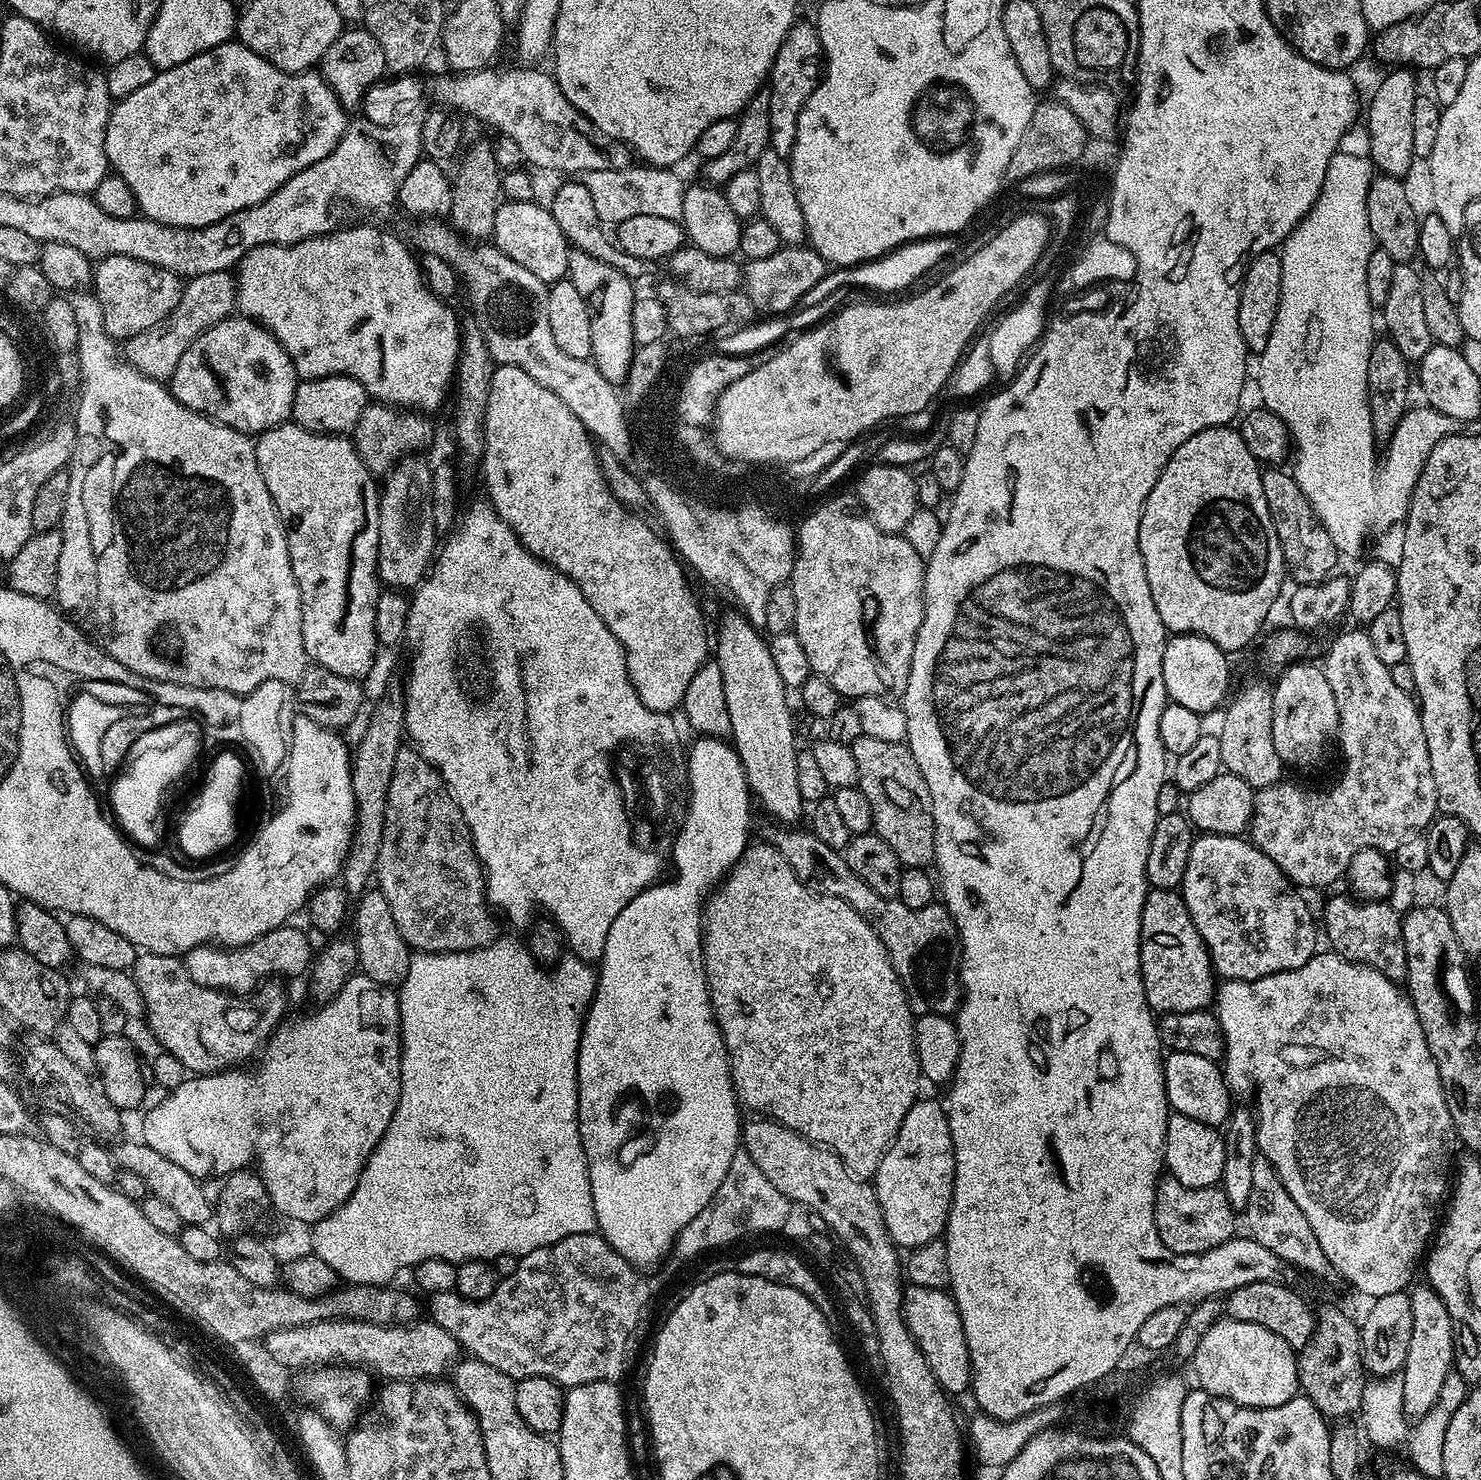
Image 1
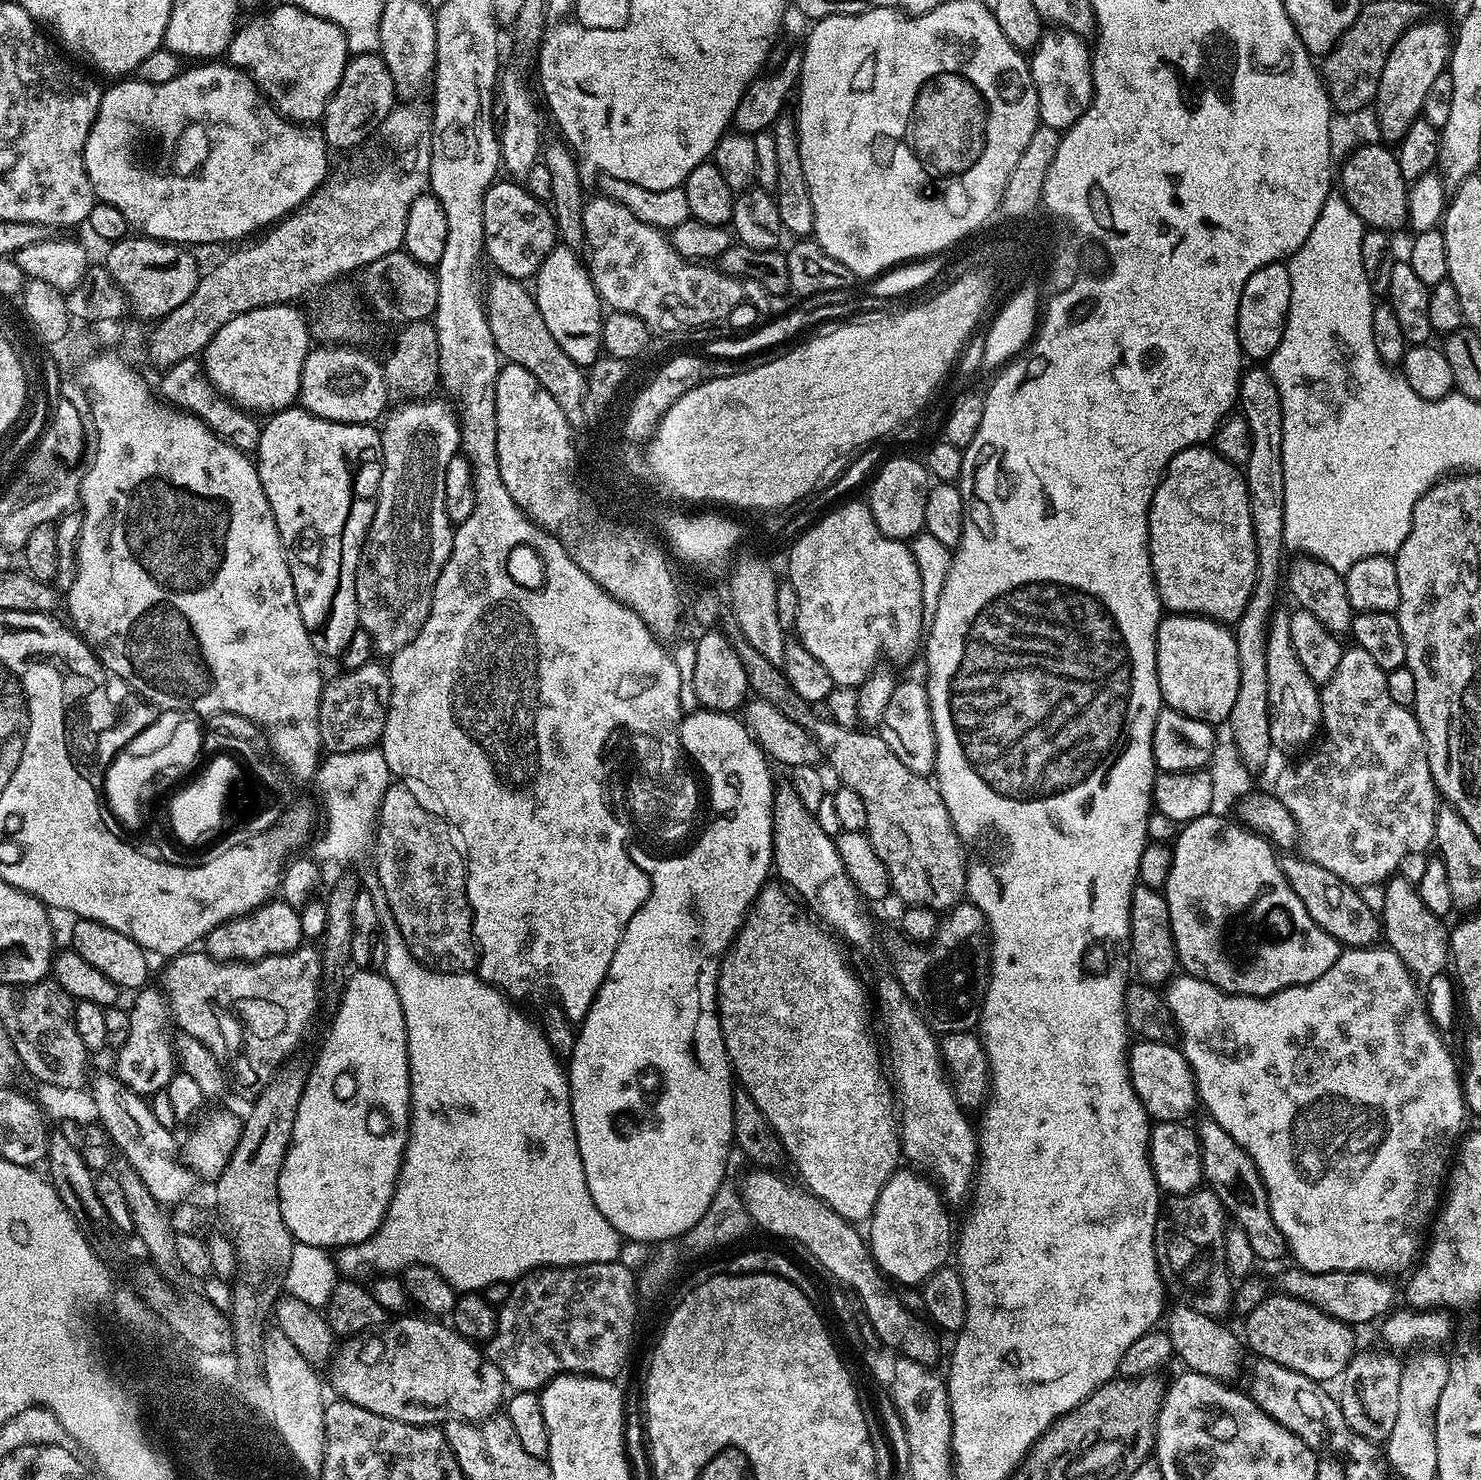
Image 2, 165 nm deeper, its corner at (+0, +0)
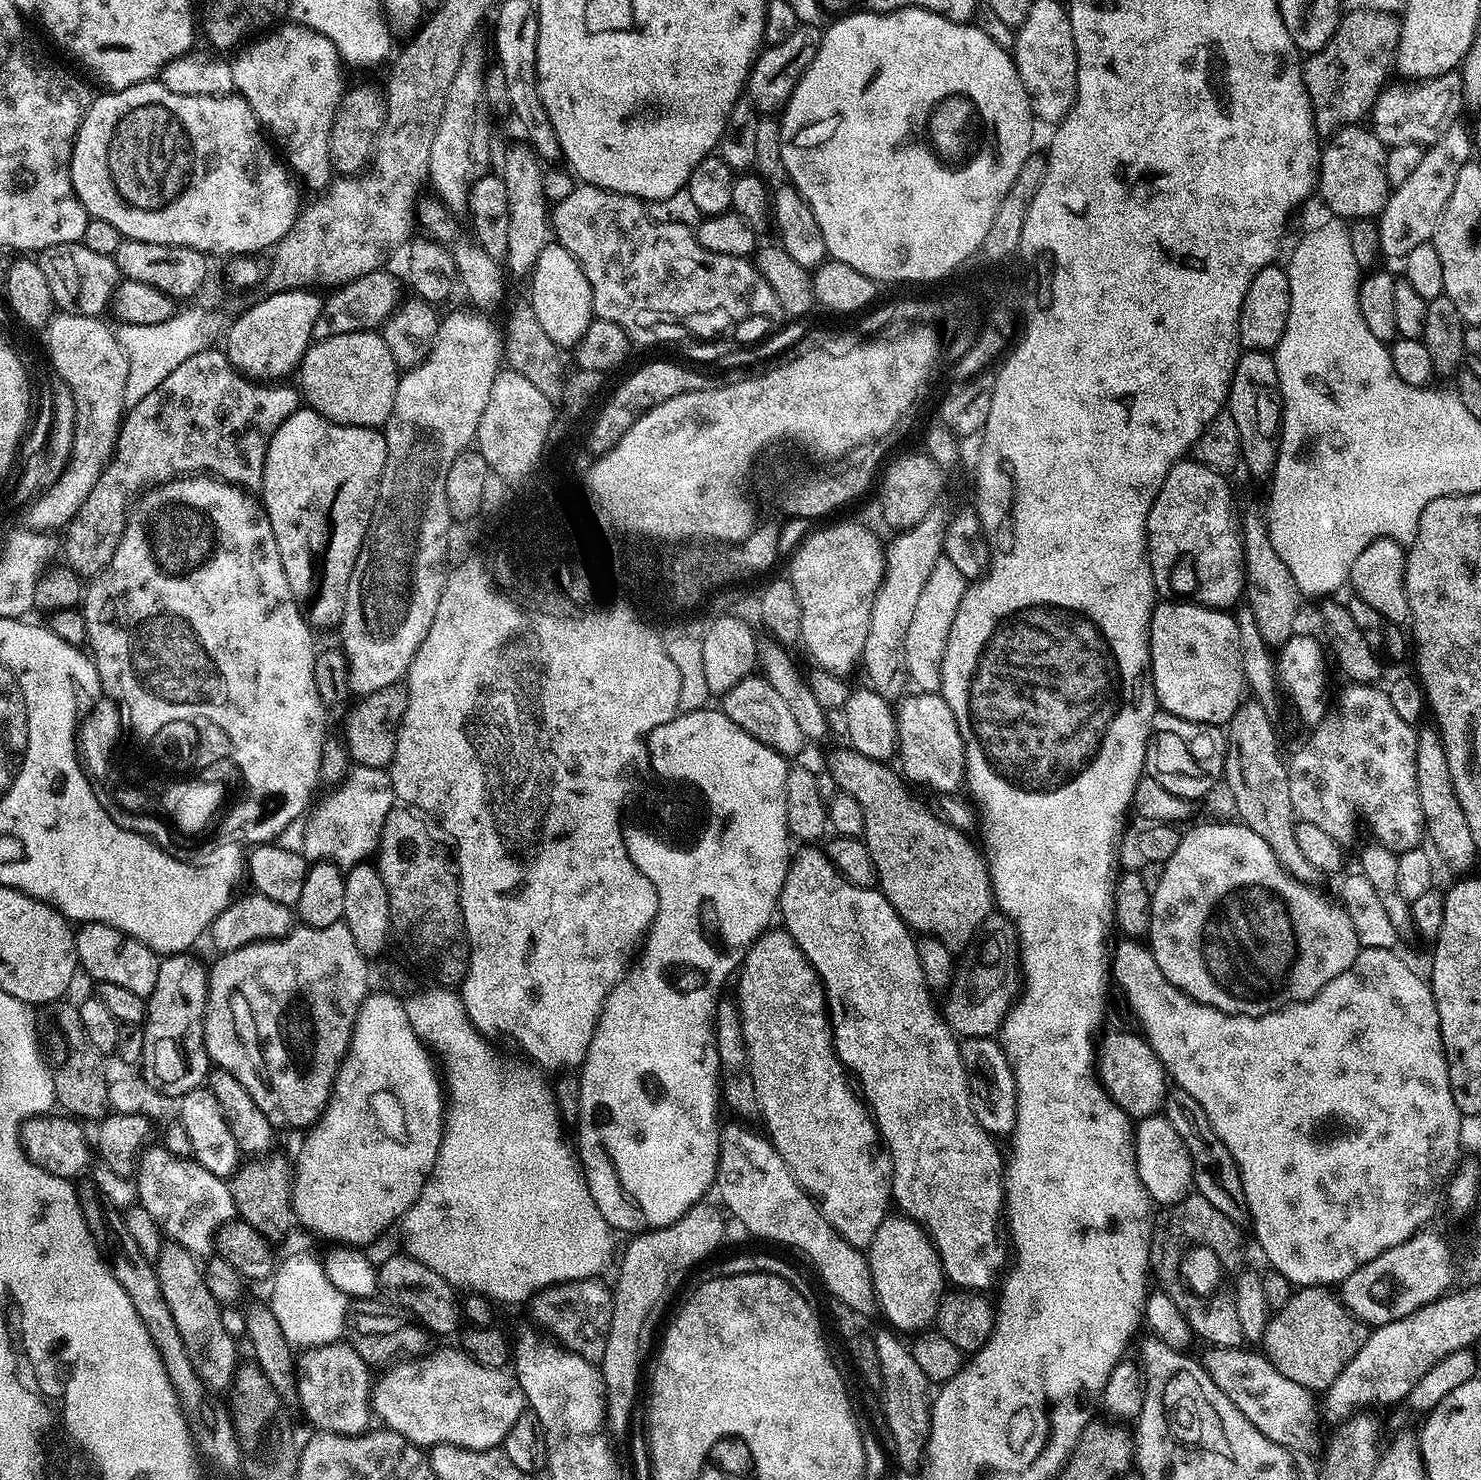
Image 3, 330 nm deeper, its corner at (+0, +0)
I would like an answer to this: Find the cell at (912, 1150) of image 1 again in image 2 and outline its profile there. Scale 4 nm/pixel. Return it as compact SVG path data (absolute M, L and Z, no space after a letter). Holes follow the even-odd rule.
M893 1172L886 1186L882 1186L876 1209L866 1224L866 1243L876 1267L897 1285L922 1285L928 1276L949 1263L954 1252L954 1224L952 1228L944 1209L945 1197L927 1175L916 1172Z

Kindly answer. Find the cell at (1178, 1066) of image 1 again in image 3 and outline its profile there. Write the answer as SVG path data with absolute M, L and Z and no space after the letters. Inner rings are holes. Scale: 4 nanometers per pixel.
M1112 1030L1109 1036L1098 1044L1098 1079L1108 1091L1108 1097L1119 1106L1133 1121L1139 1122L1145 1116L1157 1115L1163 1109L1166 1087L1166 1069L1156 1057L1156 1052L1144 1039L1143 1035L1132 1033L1132 1030Z

